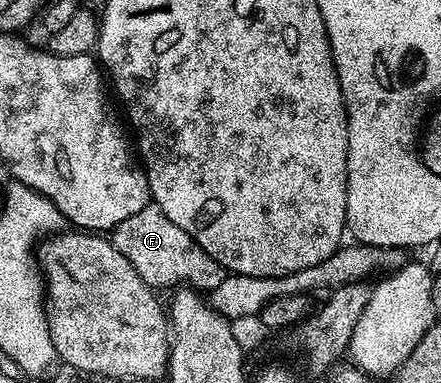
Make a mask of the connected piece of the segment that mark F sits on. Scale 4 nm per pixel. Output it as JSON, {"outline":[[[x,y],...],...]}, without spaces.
{"outline":[[[154,204],[141,208],[141,212],[129,216],[129,220],[121,220],[121,224],[110,231],[109,242],[114,253],[116,250],[135,269],[139,277],[136,279],[145,286],[175,288],[186,284],[192,290],[210,292],[225,277],[221,263],[213,260],[213,256],[209,256],[209,252],[185,232],[185,228],[177,228],[177,224],[173,224],[173,220],[169,220],[169,216]]]}

